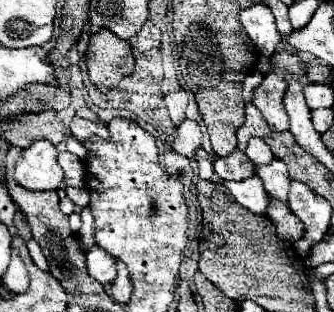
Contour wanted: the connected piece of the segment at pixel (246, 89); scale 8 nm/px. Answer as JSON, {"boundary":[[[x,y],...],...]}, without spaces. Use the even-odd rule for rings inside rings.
{"boundary":[[[252,72],[252,74],[246,76],[246,80],[242,84],[242,92],[244,92],[244,100],[246,102],[252,102],[252,94],[258,88],[260,82],[262,82],[262,74],[260,72]]]}

